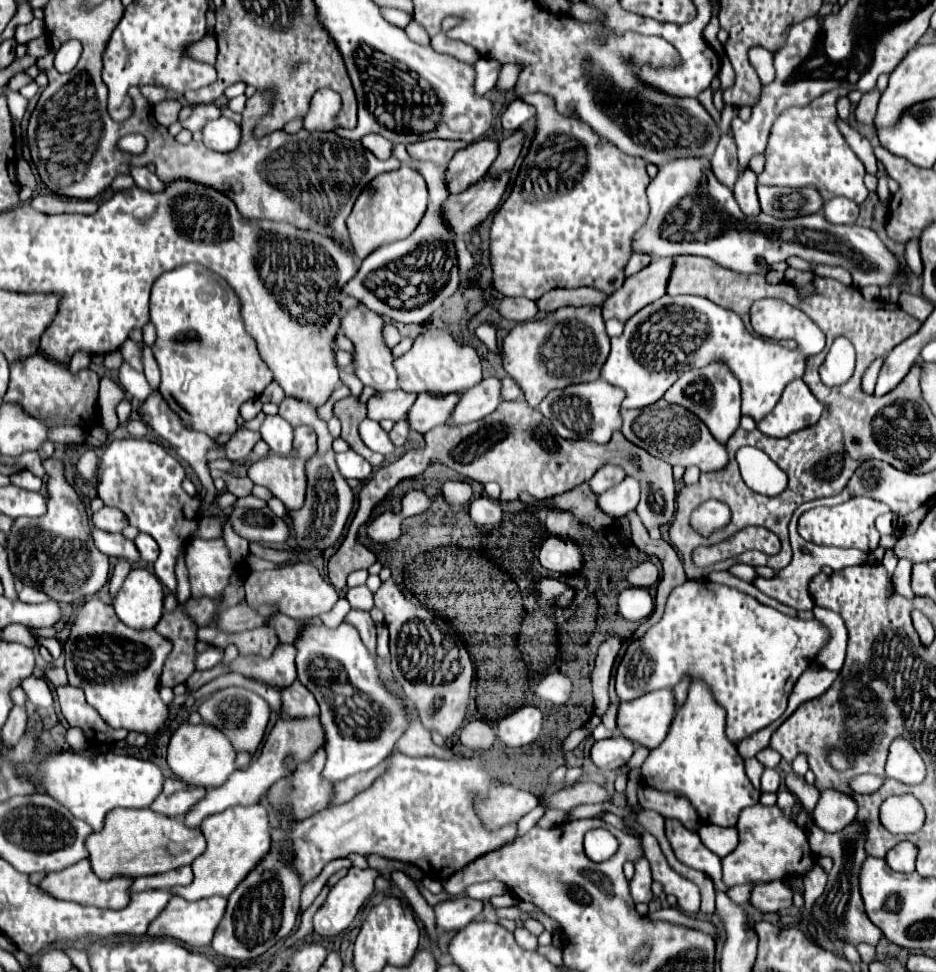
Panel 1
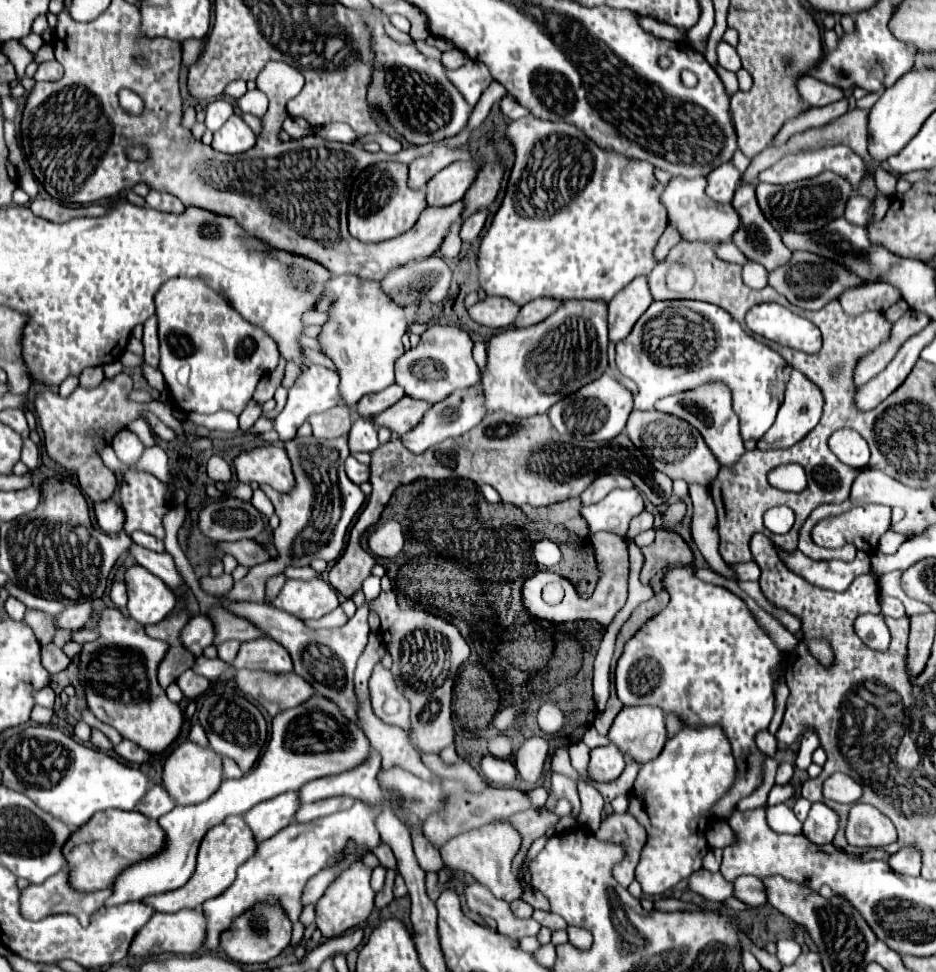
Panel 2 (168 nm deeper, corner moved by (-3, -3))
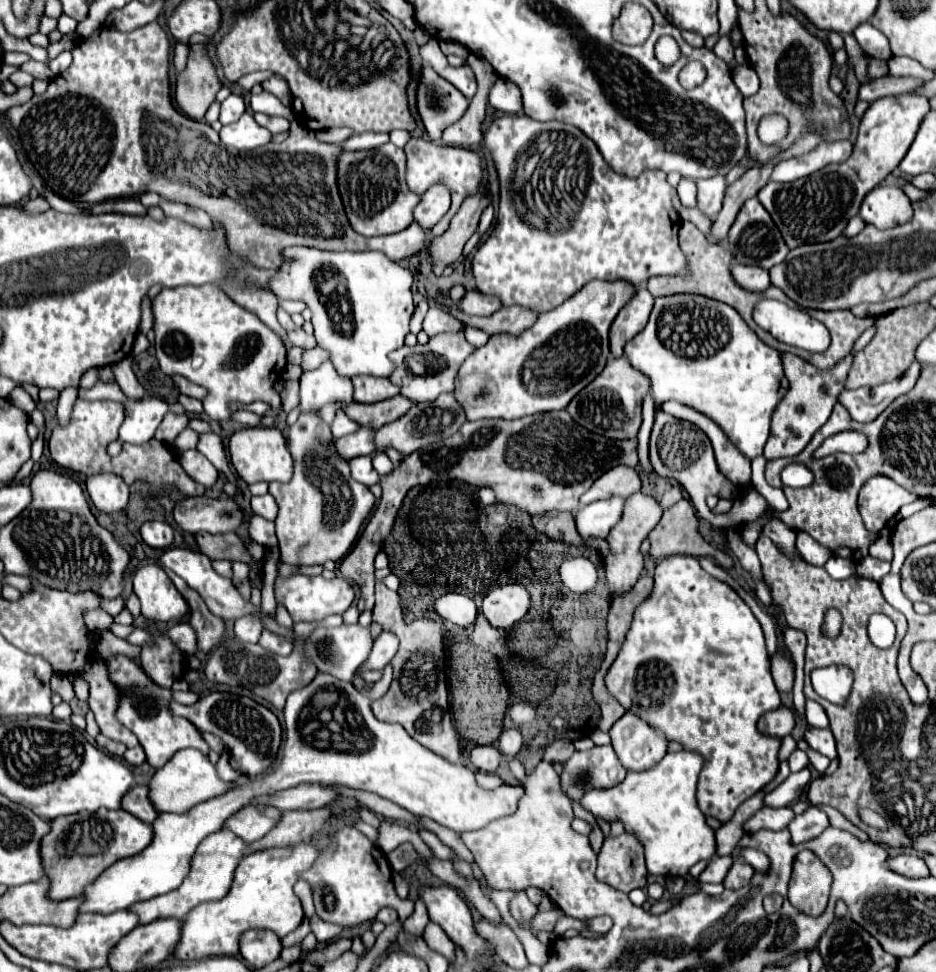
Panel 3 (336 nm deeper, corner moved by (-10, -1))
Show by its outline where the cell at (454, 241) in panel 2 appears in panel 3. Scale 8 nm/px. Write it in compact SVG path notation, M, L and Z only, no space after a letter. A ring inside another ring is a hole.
M410 138L408 144L404 146L406 150L406 182L408 182L408 188L416 194L424 194L430 186L442 182L450 188L452 192L452 206L450 210L444 214L443 218L430 230L432 236L440 236L442 232L446 232L452 216L460 210L462 202L468 198L468 196L474 196L478 186L480 186L480 176L482 176L482 162L480 162L480 156L472 150L466 150L466 148L454 148L454 146L440 146L440 144L434 144L430 140L424 140L424 138Z

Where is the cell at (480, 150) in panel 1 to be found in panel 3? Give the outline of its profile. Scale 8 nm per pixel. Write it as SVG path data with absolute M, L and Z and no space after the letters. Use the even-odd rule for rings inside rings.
M436 184L424 192L424 198L414 208L414 222L430 230L450 208L450 192L444 184Z

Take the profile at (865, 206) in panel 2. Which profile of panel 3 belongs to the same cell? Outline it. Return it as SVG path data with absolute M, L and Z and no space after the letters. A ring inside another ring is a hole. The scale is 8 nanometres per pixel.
M876 186L860 206L862 220L878 230L906 224L912 214L912 202L898 186Z

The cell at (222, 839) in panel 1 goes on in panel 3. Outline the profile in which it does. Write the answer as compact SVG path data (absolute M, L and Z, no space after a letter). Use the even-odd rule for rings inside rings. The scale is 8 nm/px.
M218 830L210 834L206 840L202 840L198 852L194 852L194 860L190 860L190 876L186 876L186 880L178 886L178 890L168 892L166 896L156 896L156 898L132 904L130 910L138 912L138 920L142 920L142 924L148 924L148 922L154 922L156 918L184 918L194 906L224 898L228 894L228 888L234 878L234 870L242 860L246 846L248 846L246 842L242 842L236 834L228 830Z

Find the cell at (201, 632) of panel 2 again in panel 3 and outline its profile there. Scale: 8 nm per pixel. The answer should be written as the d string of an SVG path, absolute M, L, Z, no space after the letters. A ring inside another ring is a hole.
M180 622L174 624L172 628L162 630L166 632L166 636L170 636L170 640L174 640L174 644L184 652L184 654L194 654L196 652L196 634L192 630L192 626L188 622Z

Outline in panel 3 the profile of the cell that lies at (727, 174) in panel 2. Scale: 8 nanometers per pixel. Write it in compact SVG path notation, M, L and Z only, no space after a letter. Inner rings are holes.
M714 176L714 178L706 178L706 180L698 180L696 186L698 186L696 208L708 218L716 218L716 214L722 208L722 198L726 192L726 178Z

